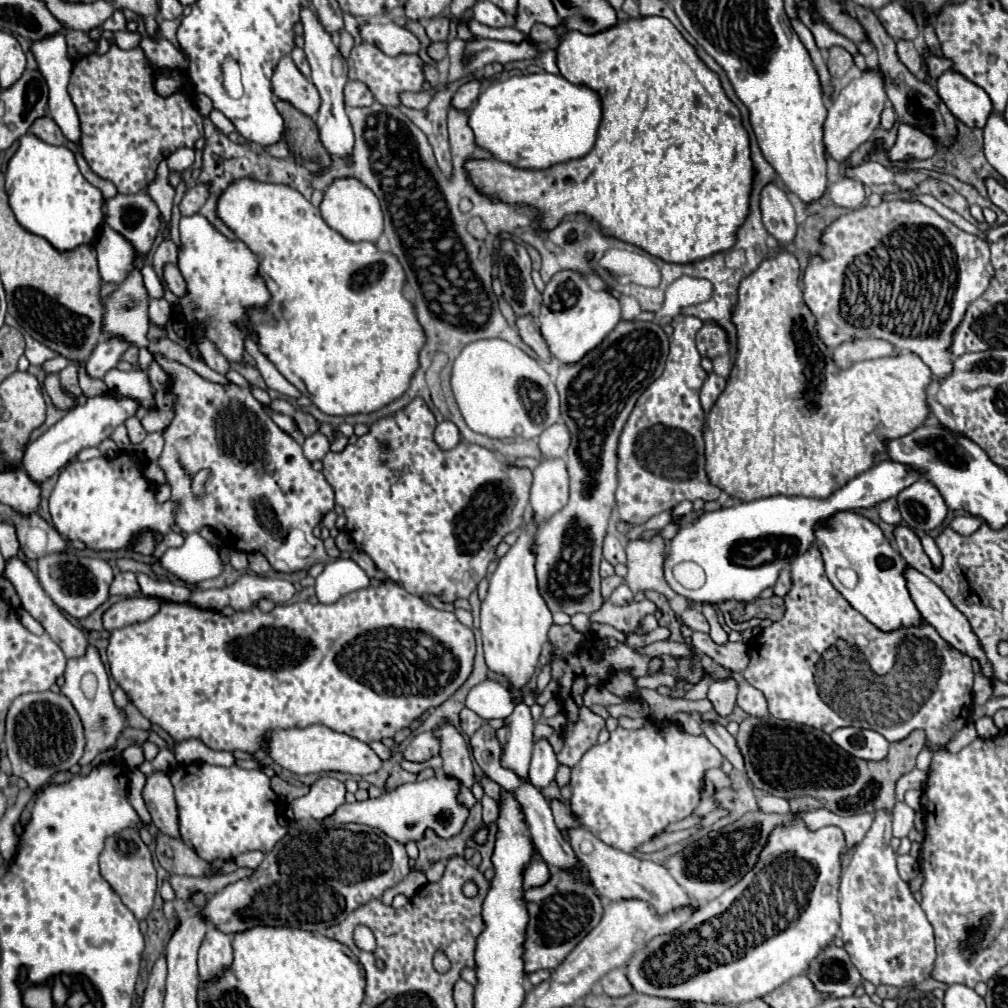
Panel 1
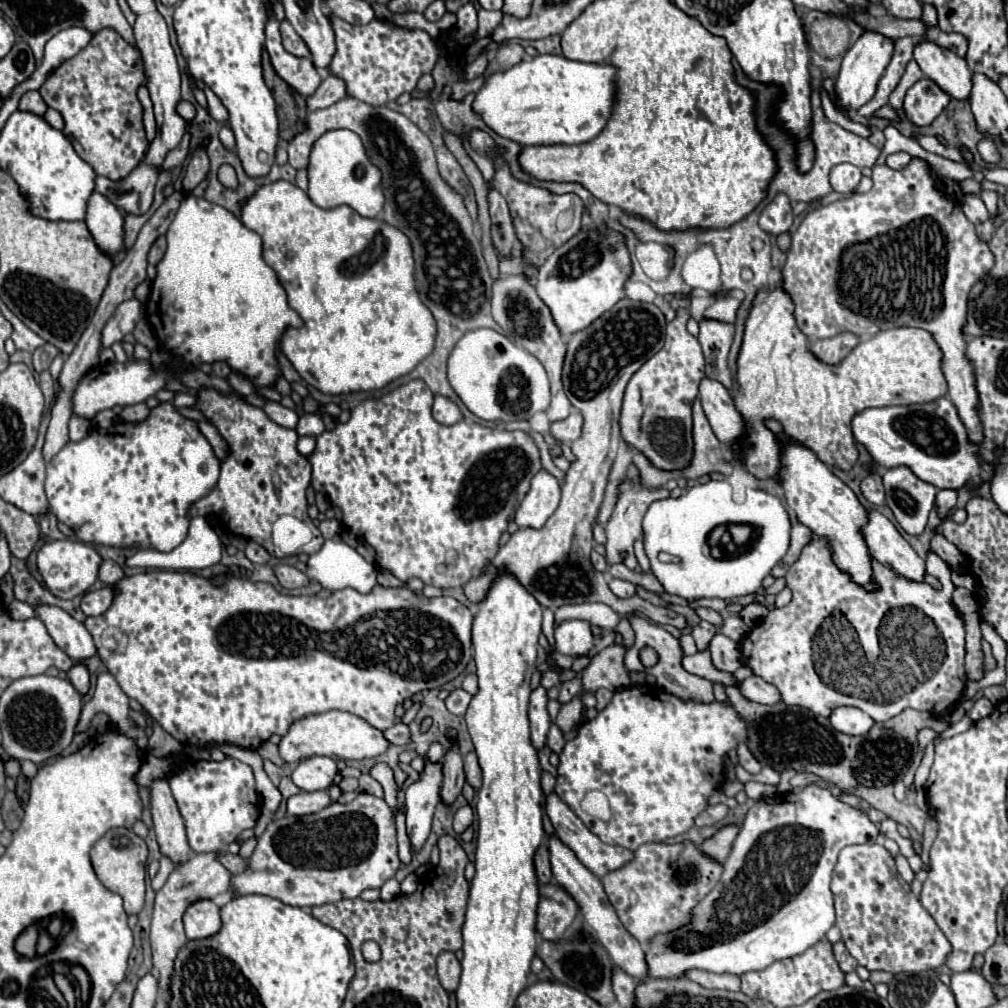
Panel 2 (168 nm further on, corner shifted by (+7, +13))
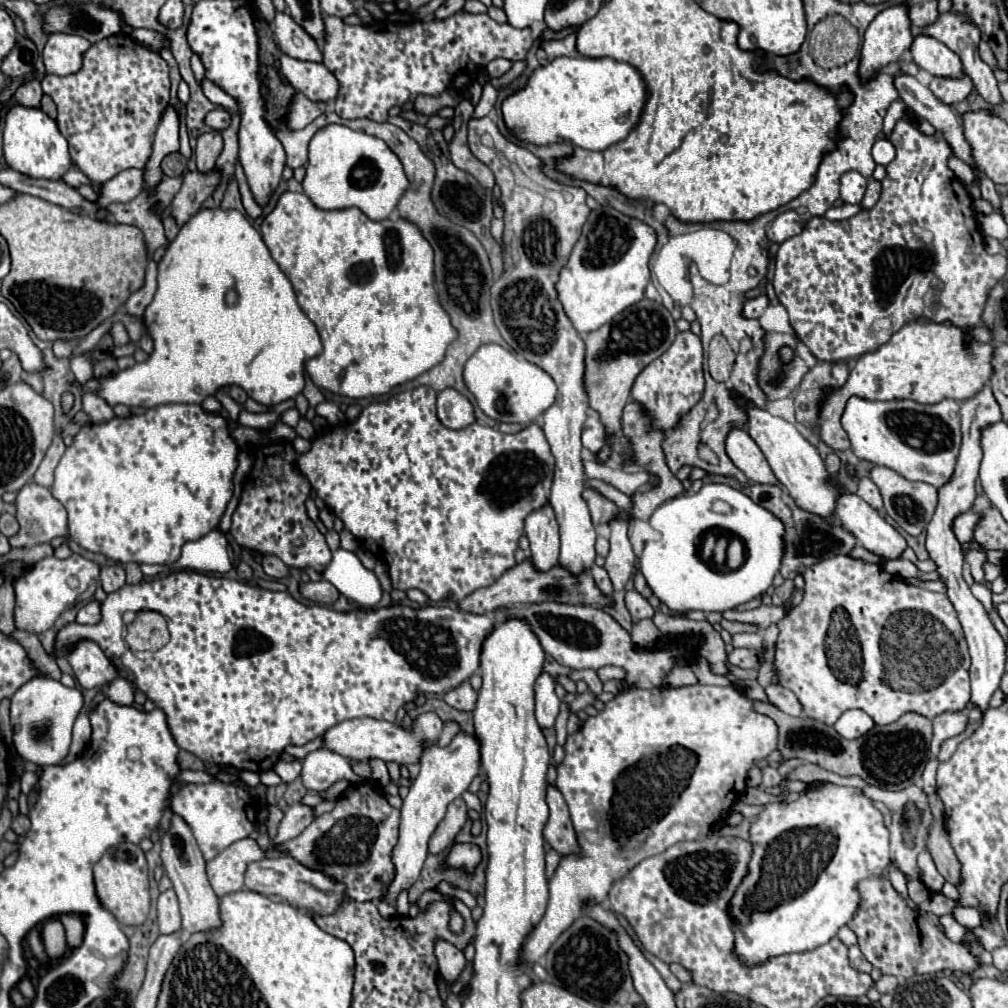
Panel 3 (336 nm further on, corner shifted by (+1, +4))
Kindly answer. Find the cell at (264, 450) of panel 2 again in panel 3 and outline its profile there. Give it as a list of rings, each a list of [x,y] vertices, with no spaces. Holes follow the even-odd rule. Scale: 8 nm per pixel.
[[[275,444],[265,448],[263,460],[259,460],[253,470],[253,484],[243,490],[239,506],[233,514],[233,538],[237,544],[259,550],[265,556],[279,556],[291,568],[313,568],[323,572],[331,562],[331,550],[325,542],[325,536],[305,512],[305,500],[311,486],[307,478],[295,468],[295,460],[297,454],[291,444]],[[299,538],[303,544],[295,546],[293,540]]]

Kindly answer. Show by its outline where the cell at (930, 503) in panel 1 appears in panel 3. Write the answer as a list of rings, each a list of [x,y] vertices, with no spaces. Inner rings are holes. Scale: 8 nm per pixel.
[[[873,466],[869,478],[875,482],[875,486],[879,488],[879,492],[883,496],[887,516],[893,518],[897,522],[897,526],[903,528],[907,534],[919,536],[925,530],[925,526],[929,524],[929,520],[937,508],[937,488],[927,482],[911,482],[911,480],[899,476],[895,470],[885,468],[885,466]]]

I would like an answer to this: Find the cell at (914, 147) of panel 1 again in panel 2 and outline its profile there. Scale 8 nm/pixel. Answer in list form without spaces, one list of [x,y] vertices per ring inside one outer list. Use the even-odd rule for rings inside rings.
[[[925,77],[907,91],[903,111],[915,127],[927,127],[941,115],[949,101],[949,95],[945,95],[931,79]]]

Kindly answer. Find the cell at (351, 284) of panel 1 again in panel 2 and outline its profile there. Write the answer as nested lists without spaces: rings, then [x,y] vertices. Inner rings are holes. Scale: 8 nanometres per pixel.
[[[275,181],[275,183],[259,187],[249,199],[245,199],[241,203],[241,221],[243,221],[243,225],[247,229],[251,229],[257,235],[261,235],[261,239],[263,239],[263,259],[277,273],[277,277],[279,277],[279,281],[281,281],[281,285],[283,285],[283,289],[287,293],[289,307],[293,307],[299,313],[299,317],[303,319],[301,327],[287,327],[285,335],[281,337],[281,351],[291,361],[295,371],[311,387],[315,387],[315,389],[319,389],[321,393],[327,393],[327,395],[383,389],[393,379],[407,375],[421,359],[425,359],[433,351],[435,331],[437,331],[435,319],[433,319],[431,311],[421,303],[421,299],[417,295],[415,279],[413,279],[413,255],[409,251],[409,239],[405,239],[405,235],[401,235],[401,231],[397,231],[395,227],[389,227],[385,221],[365,219],[365,217],[357,215],[353,209],[349,209],[349,207],[321,209],[309,199],[309,195],[305,191],[301,191],[297,185],[293,185],[289,181]]]

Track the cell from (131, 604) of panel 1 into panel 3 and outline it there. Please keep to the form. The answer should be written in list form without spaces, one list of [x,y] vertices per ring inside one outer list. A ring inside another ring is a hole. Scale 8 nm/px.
[[[89,602],[85,604],[79,612],[77,612],[77,618],[75,618],[77,624],[97,624],[99,622],[99,602]]]

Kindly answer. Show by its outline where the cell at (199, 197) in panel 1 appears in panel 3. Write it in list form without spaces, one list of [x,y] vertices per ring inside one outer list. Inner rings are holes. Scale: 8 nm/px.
[[[217,130],[201,134],[197,138],[197,148],[195,148],[195,156],[197,156],[197,170],[199,172],[209,172],[215,168],[217,156],[223,150],[223,138]]]

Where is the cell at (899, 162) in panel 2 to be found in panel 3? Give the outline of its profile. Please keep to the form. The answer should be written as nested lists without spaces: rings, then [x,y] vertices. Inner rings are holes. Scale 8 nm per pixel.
[[[879,138],[873,145],[873,159],[877,165],[887,166],[895,158],[895,148],[887,138]]]

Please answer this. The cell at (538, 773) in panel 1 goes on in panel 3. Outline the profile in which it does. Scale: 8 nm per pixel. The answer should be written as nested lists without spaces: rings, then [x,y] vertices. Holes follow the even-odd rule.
[[[543,672],[535,682],[535,716],[541,728],[553,728],[561,700],[555,694],[555,678]]]

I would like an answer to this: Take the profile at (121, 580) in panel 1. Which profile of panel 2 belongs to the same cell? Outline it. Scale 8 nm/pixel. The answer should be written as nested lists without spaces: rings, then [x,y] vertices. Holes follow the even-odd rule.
[[[103,561],[103,565],[99,567],[99,579],[101,579],[105,585],[115,585],[115,583],[119,583],[123,577],[125,577],[123,567],[117,565],[115,561]]]

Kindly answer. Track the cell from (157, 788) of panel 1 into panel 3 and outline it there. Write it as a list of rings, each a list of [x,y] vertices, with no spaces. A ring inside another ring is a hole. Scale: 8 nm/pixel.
[[[173,816],[171,828],[161,838],[161,860],[163,870],[173,882],[173,890],[177,892],[181,916],[183,916],[183,930],[187,932],[207,932],[207,928],[219,926],[219,898],[213,892],[207,872],[205,872],[205,858],[195,842],[191,828],[187,828],[185,820]]]

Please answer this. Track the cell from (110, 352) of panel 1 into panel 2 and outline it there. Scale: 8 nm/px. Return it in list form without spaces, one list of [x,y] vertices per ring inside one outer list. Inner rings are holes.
[[[129,299],[125,303],[121,303],[113,317],[107,321],[105,329],[101,331],[101,347],[111,347],[117,341],[123,341],[123,337],[127,333],[131,333],[137,325],[137,321],[141,319],[141,303],[137,299]]]

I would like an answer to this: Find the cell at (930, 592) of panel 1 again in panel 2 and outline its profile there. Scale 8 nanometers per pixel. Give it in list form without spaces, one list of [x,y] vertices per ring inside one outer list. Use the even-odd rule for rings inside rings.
[[[869,511],[869,523],[863,527],[865,543],[871,555],[909,581],[925,581],[925,561],[901,537],[895,525],[879,511]]]

